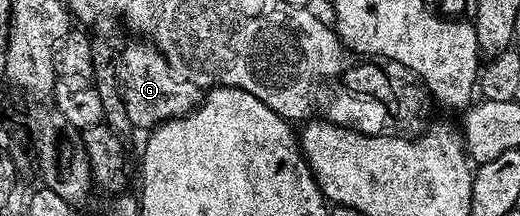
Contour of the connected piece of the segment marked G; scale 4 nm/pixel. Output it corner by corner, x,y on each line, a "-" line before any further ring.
148,43
130,45
122,53
120,61
115,64
118,88
124,101
125,112
133,128
140,127
144,131
153,130
170,118
181,114
183,85
176,80
175,68
167,61
156,47

